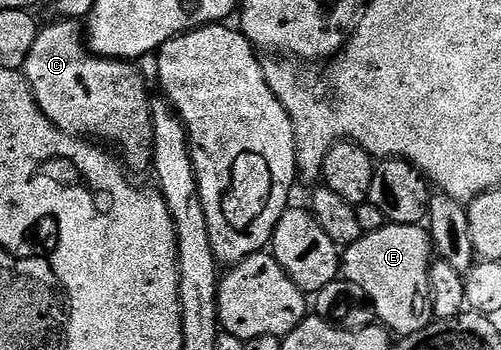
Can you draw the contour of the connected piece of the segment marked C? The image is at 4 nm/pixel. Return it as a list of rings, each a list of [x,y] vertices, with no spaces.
[[[57,22],[51,27],[43,26],[39,30],[36,45],[32,45],[32,53],[28,53],[24,74],[34,94],[34,102],[53,127],[59,127],[61,131],[69,131],[79,137],[95,135],[90,137],[95,140],[103,139],[98,140],[103,144],[115,143],[122,150],[121,158],[127,168],[135,167],[142,171],[146,167],[147,170],[152,163],[154,130],[150,120],[152,92],[146,88],[145,77],[134,68],[137,66],[133,62],[124,59],[101,59],[89,51],[83,28],[77,22]]]

